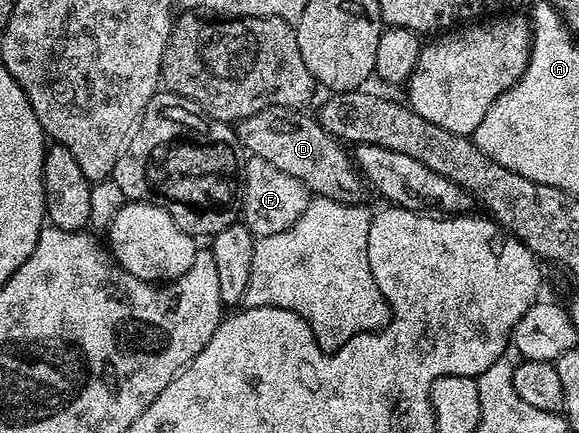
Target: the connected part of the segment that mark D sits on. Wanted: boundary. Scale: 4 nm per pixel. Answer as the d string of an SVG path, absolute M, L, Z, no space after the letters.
M268 107L236 124L237 139L249 155L258 155L263 161L291 173L314 196L334 199L340 203L362 202L361 194L367 191L354 156L321 128L320 122L301 109Z

